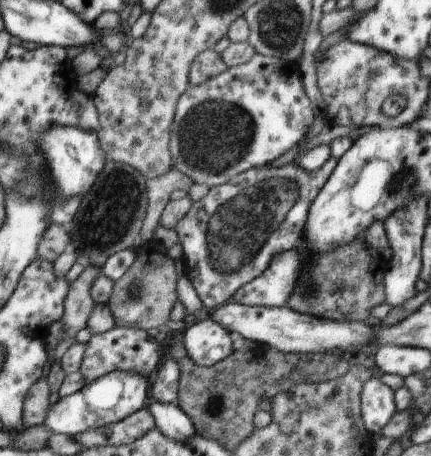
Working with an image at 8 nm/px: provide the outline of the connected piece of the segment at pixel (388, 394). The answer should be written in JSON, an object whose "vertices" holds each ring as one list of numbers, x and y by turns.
{"vertices":[[371,377,361,391,361,416,372,440,382,436,382,428,395,413,395,392]]}

